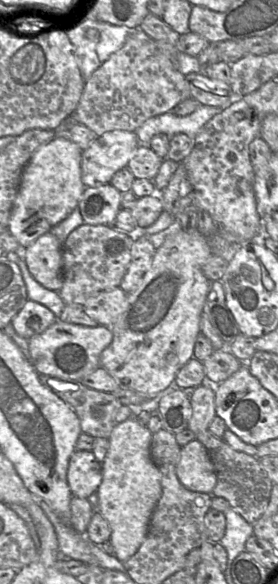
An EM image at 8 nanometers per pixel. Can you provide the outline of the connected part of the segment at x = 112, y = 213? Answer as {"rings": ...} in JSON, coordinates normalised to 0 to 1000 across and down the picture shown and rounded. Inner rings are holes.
{"rings":[[[399,315],[309,320],[281,349],[320,385],[399,385],[435,356],[435,329]]]}

